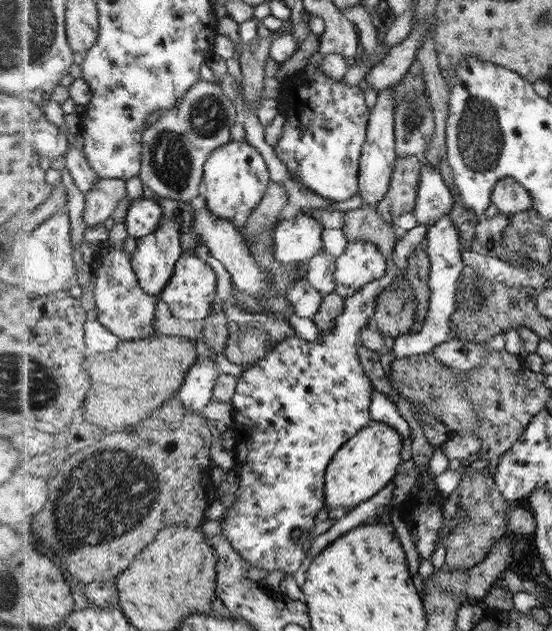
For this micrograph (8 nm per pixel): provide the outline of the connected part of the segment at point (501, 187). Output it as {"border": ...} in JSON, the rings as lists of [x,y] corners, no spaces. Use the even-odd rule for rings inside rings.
{"border":[[[501,180],[492,189],[492,202],[496,204],[500,214],[516,214],[532,208],[532,198],[528,190],[523,188],[516,180]]]}

